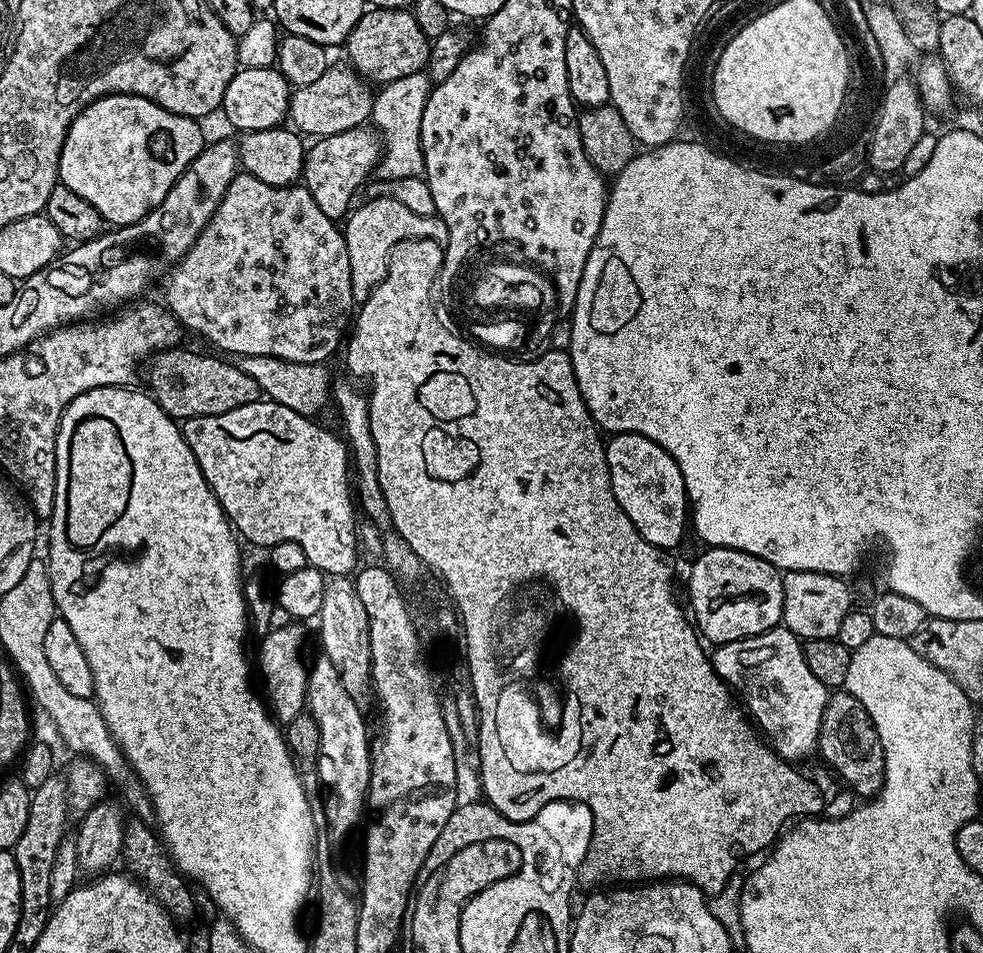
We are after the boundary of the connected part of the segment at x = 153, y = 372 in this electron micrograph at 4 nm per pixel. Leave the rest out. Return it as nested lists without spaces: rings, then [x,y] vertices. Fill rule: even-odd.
[[[177,346],[157,351],[147,361],[147,391],[158,402],[158,406],[162,406],[167,416],[177,422],[195,416],[217,416],[226,414],[226,410],[234,410],[238,406],[261,399],[258,382],[254,382],[254,378],[250,378],[250,374],[246,374],[239,363],[216,356],[207,356],[204,352],[187,352],[184,346]]]

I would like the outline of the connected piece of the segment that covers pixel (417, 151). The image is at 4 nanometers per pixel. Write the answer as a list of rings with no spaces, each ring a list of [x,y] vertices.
[[[425,71],[402,76],[385,83],[375,93],[371,121],[381,138],[383,152],[374,169],[384,182],[419,179],[424,174],[424,155],[421,150],[422,113],[425,110],[432,83]]]

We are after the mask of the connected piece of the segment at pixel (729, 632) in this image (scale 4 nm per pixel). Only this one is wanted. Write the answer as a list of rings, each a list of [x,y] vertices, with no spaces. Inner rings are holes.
[[[709,547],[692,564],[692,573],[688,576],[688,600],[692,603],[690,616],[699,635],[709,645],[729,644],[742,638],[757,636],[777,627],[784,618],[784,578],[781,569],[754,554],[746,554],[733,548]]]

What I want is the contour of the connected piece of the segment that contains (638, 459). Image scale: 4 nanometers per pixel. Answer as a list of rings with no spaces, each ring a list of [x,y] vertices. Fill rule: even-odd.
[[[617,432],[606,444],[604,453],[608,459],[608,473],[614,490],[614,498],[618,498],[618,506],[634,522],[638,534],[646,538],[655,548],[669,550],[684,536],[686,517],[690,512],[688,491],[684,485],[684,475],[658,442],[633,432]]]

